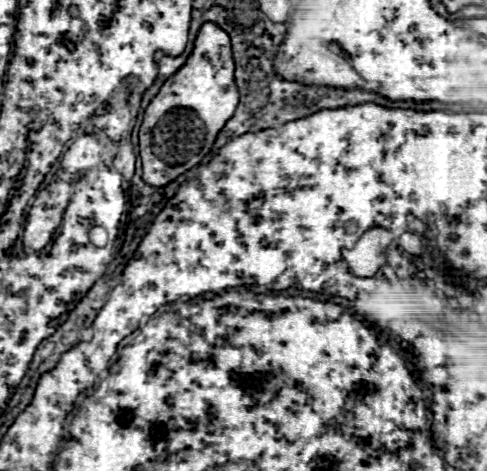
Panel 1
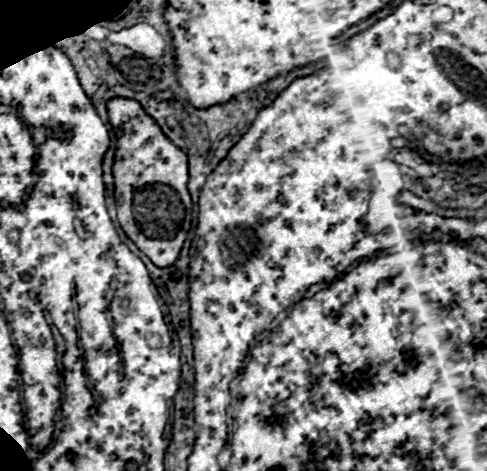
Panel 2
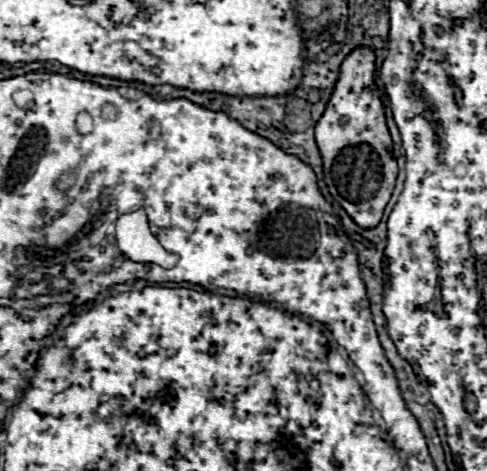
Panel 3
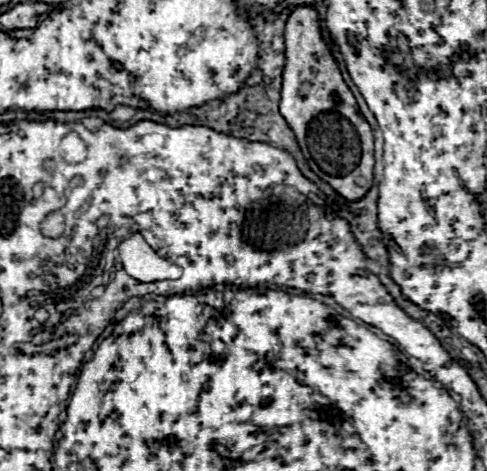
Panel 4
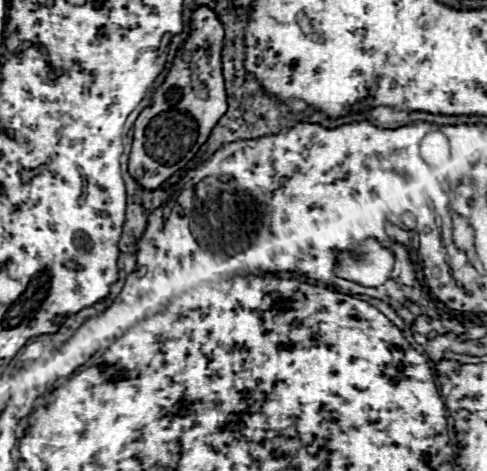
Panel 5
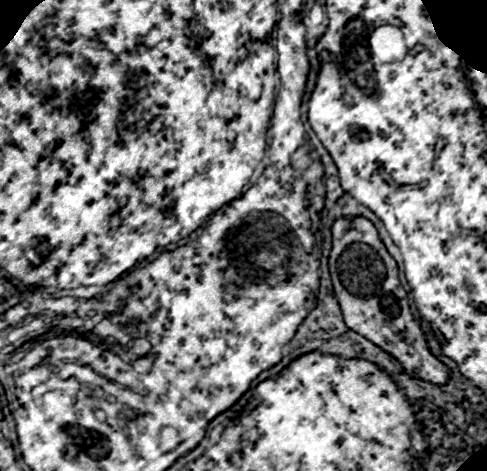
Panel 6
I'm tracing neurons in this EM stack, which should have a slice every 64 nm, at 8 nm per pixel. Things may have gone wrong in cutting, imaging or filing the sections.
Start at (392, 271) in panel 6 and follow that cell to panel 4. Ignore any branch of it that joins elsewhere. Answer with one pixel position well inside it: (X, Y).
(324, 117)

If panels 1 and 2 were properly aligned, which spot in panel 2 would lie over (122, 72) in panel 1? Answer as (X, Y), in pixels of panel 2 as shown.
(74, 193)

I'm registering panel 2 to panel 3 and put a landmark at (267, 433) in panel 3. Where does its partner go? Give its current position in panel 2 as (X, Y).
(332, 427)

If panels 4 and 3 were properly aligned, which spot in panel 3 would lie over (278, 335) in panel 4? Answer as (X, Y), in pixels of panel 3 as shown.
(271, 348)

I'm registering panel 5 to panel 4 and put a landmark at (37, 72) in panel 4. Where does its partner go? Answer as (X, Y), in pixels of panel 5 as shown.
(478, 82)

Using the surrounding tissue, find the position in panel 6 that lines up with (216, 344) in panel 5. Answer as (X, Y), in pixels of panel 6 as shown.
(201, 134)

